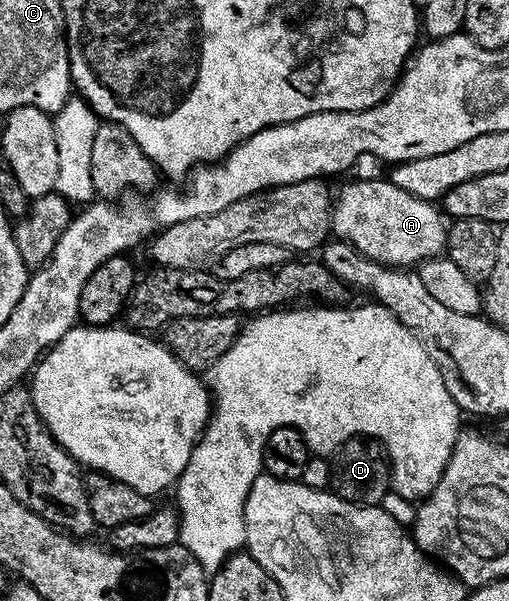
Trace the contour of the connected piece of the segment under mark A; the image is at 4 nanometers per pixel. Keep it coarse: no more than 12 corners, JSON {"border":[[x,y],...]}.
{"border":[[390,179],[355,180],[331,230],[410,269],[447,247],[440,209]]}

